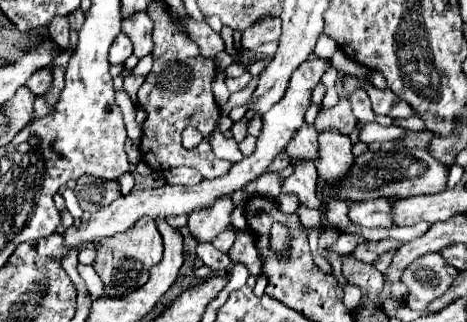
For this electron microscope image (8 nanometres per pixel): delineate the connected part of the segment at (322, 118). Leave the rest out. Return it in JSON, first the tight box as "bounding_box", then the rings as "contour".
{"bounding_box":[314,97,356,135],"contour":[[[342,97],[334,107],[322,109],[314,121],[316,129],[338,129],[344,135],[352,133],[354,125],[356,125],[356,117],[346,97]]]}

